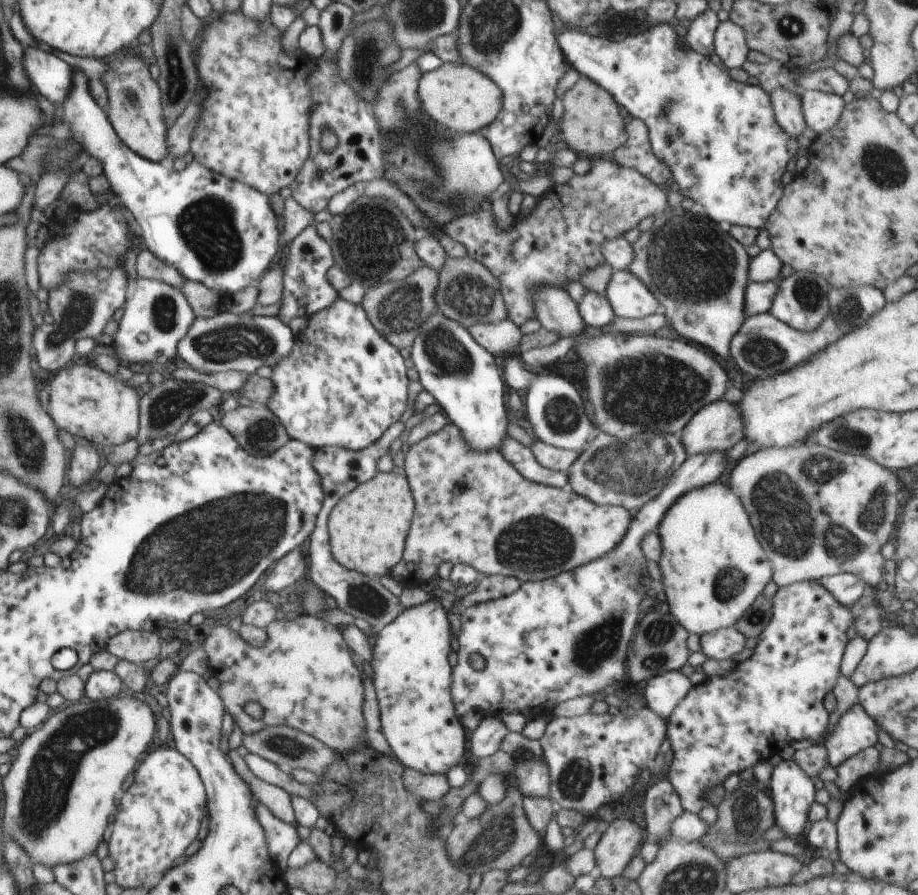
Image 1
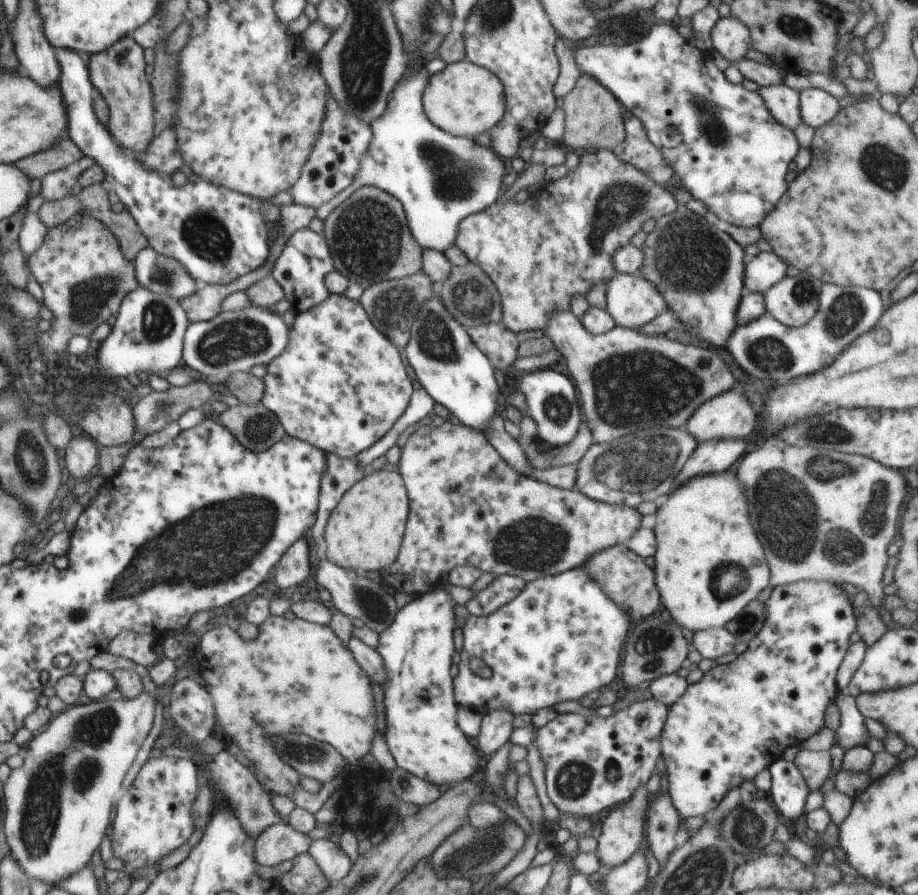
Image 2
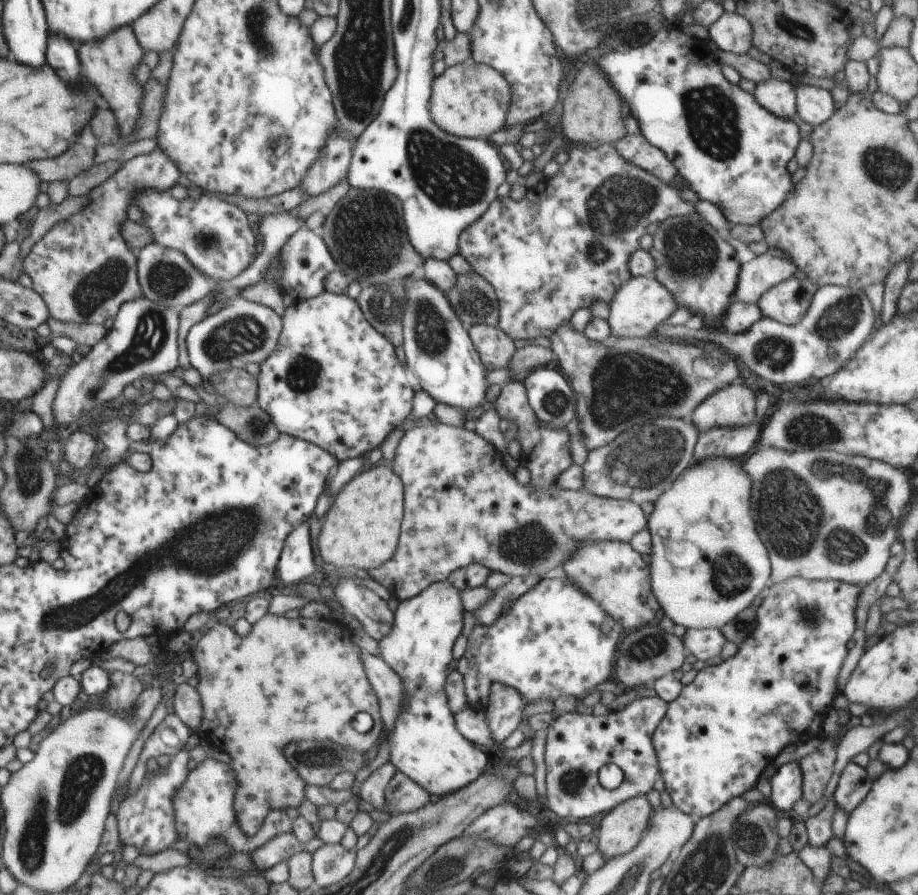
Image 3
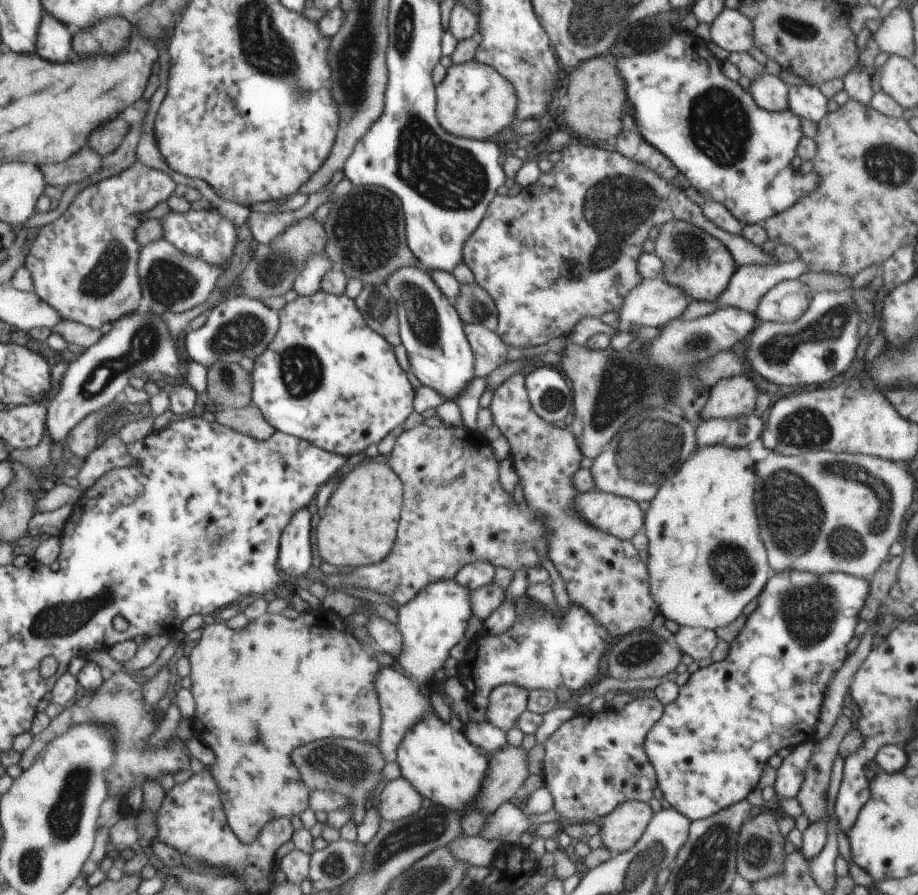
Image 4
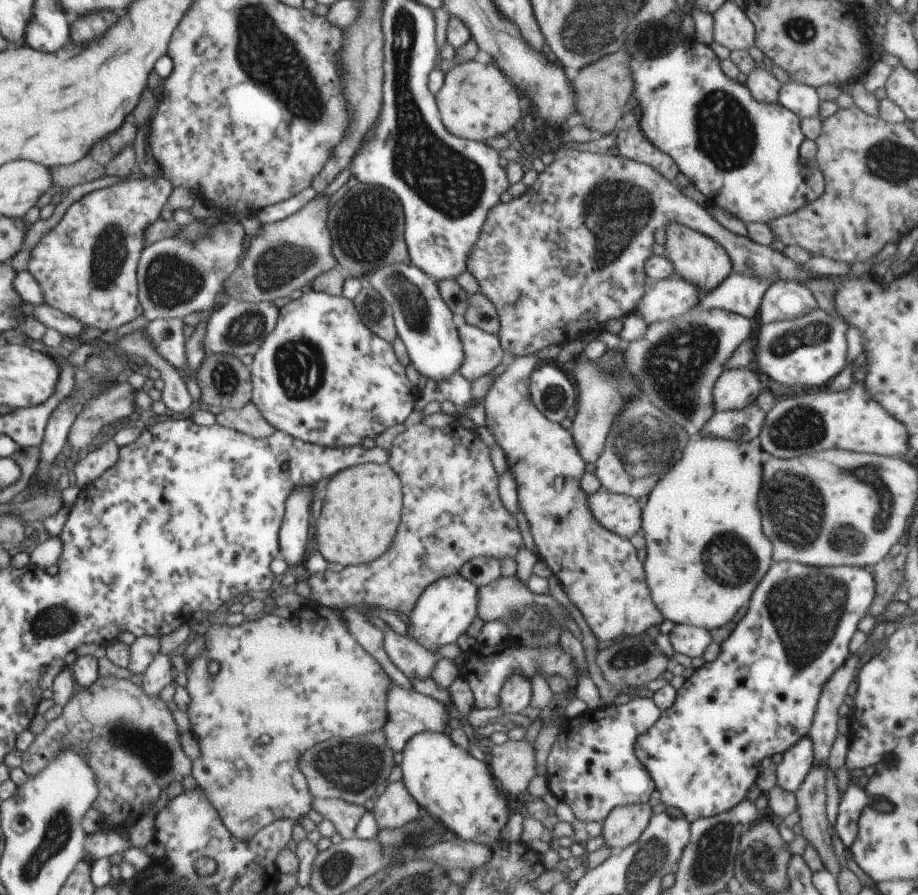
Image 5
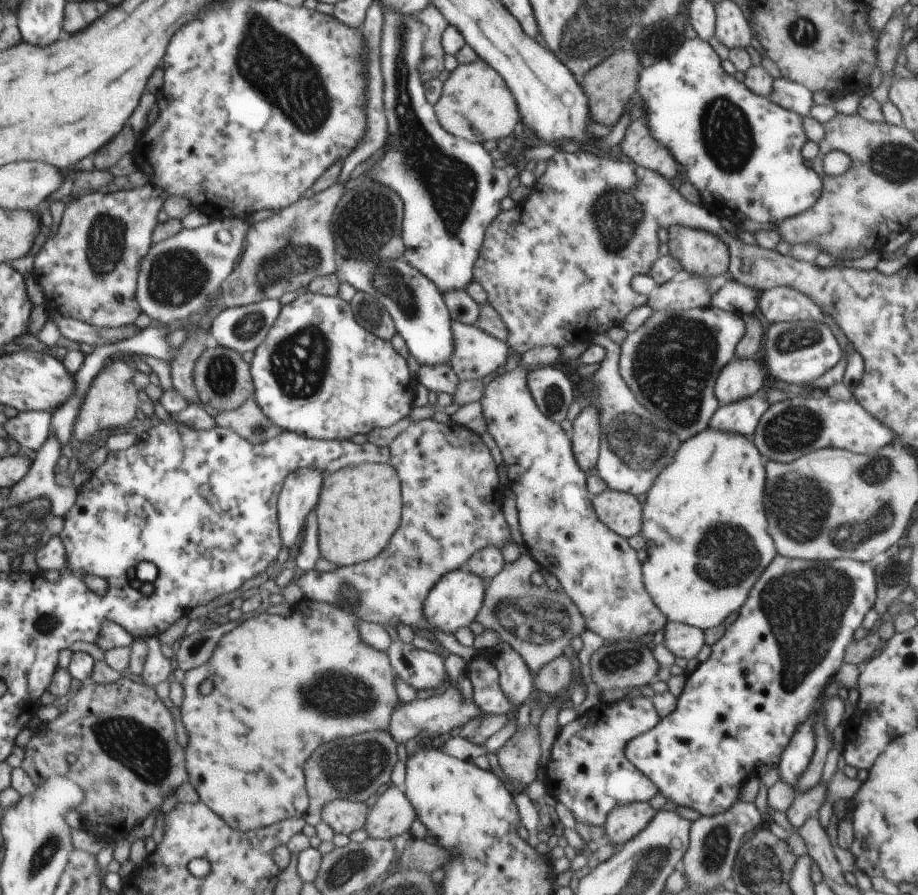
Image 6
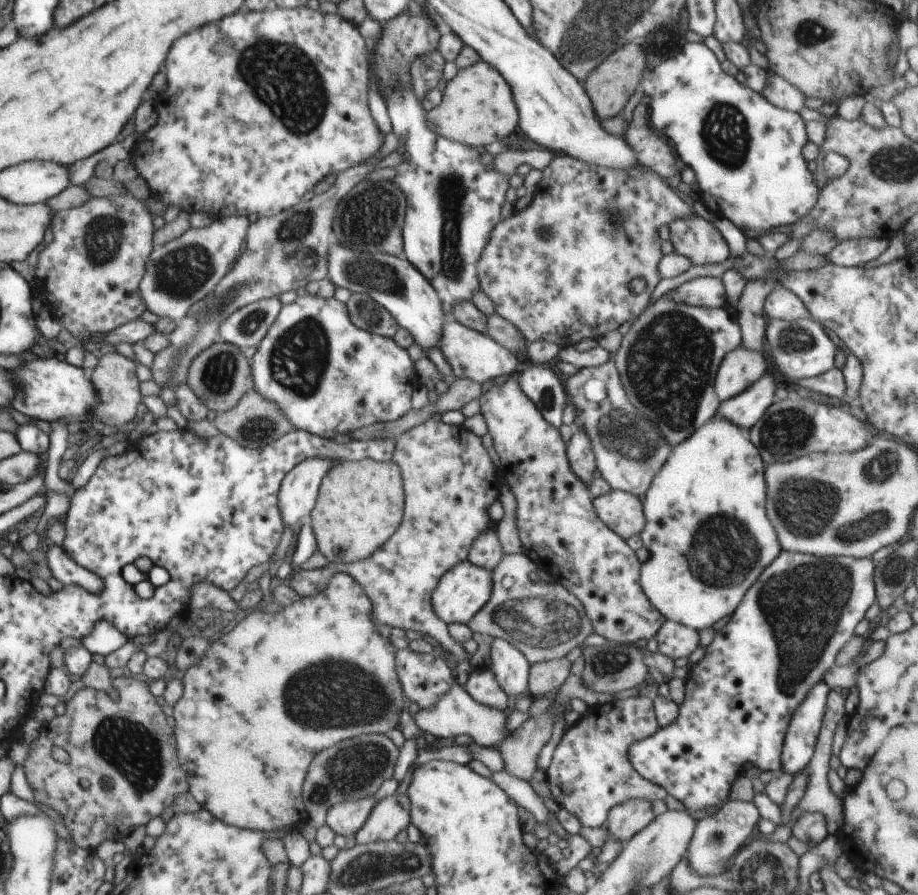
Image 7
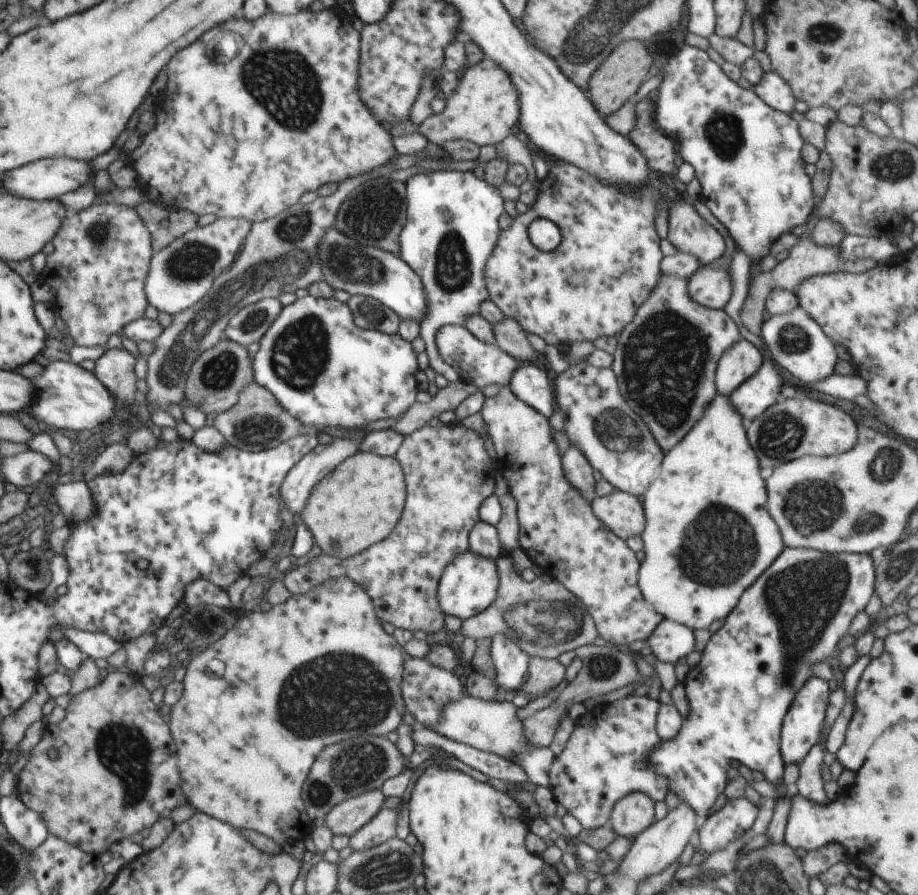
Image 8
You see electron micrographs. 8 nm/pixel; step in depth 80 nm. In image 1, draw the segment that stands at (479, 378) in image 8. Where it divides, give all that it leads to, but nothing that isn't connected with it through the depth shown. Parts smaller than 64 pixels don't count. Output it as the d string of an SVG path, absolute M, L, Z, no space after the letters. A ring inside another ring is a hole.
M510 320L497 324L474 324L467 330L474 341L494 357L506 358L518 352L523 336Z

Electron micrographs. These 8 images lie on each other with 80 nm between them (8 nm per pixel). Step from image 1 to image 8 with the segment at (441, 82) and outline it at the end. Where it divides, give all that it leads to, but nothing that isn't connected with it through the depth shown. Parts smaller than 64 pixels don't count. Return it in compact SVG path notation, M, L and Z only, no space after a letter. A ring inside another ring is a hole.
M486 58L468 66L460 75L462 75L462 79L458 80L458 87L448 102L445 102L445 109L440 114L433 112L433 115L419 126L419 133L424 135L428 142L437 146L454 139L469 140L475 142L479 147L486 144L494 146L498 142L502 142L506 136L510 135L512 126L519 122L520 116L519 92L511 76L493 60Z

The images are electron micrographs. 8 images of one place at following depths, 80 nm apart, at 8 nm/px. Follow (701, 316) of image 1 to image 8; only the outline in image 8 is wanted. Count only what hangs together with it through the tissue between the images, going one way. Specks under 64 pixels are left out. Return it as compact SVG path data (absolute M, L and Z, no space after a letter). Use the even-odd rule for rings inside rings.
M684 200L674 201L668 211L667 240L679 252L697 256L702 265L709 265L724 254L724 238L700 216L694 205Z

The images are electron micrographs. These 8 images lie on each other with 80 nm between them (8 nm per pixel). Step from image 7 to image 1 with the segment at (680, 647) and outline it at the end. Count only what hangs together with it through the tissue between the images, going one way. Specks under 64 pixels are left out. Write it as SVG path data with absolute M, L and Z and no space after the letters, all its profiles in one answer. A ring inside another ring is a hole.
M734 627L712 630L700 636L701 651L714 660L737 659L747 639Z

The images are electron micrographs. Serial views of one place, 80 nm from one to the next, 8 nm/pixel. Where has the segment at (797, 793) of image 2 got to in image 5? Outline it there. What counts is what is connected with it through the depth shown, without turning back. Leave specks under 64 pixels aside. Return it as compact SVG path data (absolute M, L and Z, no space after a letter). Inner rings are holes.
M809 735L785 750L782 761L776 767L777 786L796 794L813 768L813 742Z

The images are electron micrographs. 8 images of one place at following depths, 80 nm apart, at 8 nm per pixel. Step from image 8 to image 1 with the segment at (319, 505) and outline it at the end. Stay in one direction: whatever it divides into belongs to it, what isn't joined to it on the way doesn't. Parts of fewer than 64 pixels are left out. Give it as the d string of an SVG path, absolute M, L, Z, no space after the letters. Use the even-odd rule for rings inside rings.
M397 470L378 472L334 506L328 520L332 556L344 568L369 577L387 577L389 570L402 558L414 510L414 498L404 473Z

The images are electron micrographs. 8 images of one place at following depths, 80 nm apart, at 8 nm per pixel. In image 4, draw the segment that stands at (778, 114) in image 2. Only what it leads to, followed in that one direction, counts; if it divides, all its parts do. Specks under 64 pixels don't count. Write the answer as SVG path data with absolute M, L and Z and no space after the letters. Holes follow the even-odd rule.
M764 71L759 77L751 80L749 93L759 107L769 111L783 111L789 108L788 86L779 77Z

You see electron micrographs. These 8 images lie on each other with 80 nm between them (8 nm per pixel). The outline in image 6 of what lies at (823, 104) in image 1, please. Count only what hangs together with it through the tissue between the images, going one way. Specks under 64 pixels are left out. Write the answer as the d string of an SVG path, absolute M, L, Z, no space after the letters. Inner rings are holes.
M780 77L773 80L773 87L768 98L786 110L794 111L801 117L808 117L814 104L812 95L805 86Z

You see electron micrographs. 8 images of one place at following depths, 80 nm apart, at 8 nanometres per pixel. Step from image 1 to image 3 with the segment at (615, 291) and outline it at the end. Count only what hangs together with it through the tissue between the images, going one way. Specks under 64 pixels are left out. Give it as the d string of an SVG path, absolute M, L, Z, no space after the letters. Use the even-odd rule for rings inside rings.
M646 276L631 277L628 282L624 282L608 305L610 314L607 322L612 330L611 334L624 338L651 336L656 327L679 308L672 294L656 278Z

